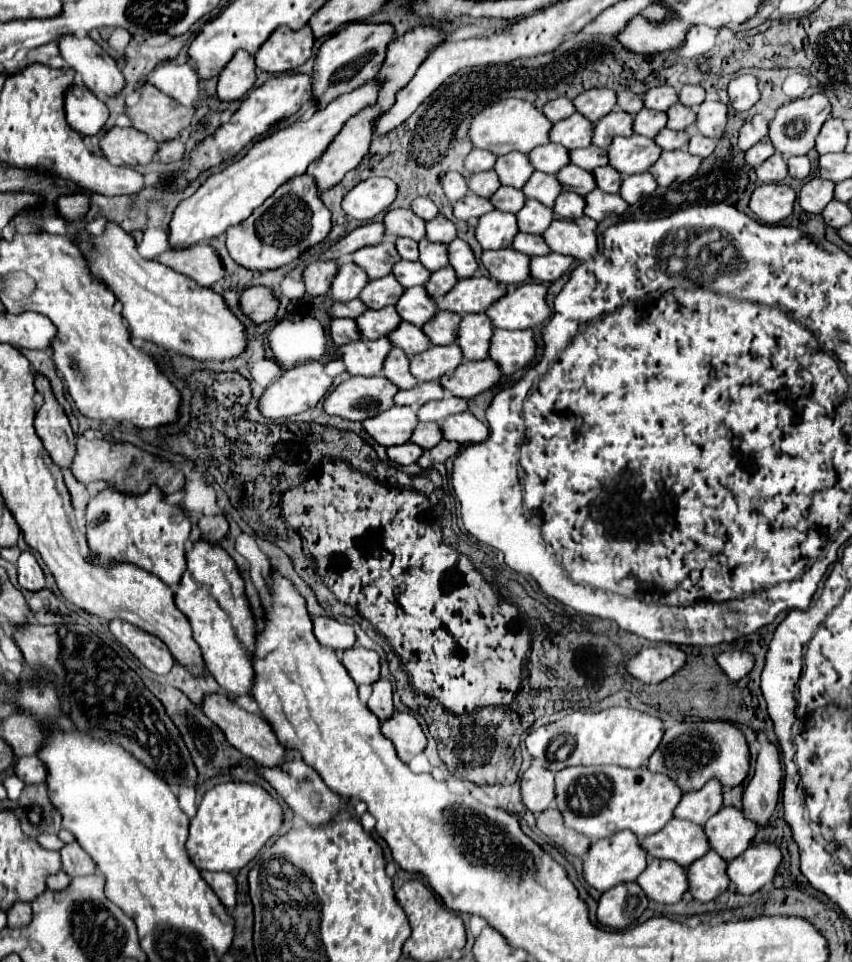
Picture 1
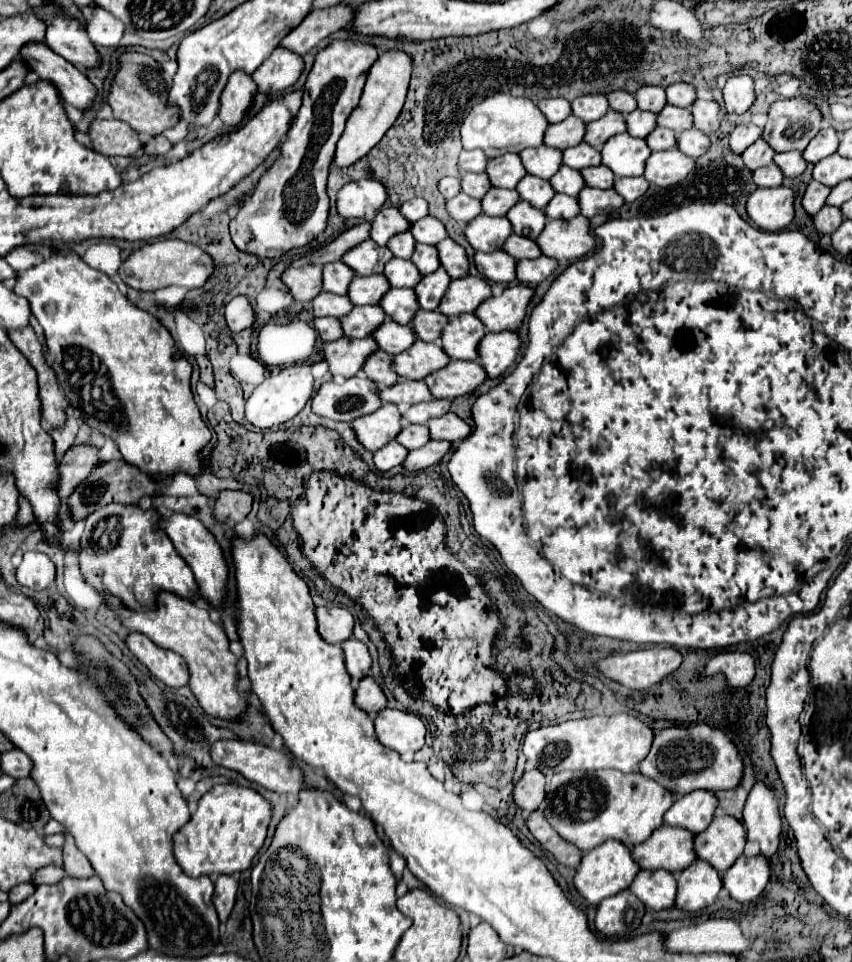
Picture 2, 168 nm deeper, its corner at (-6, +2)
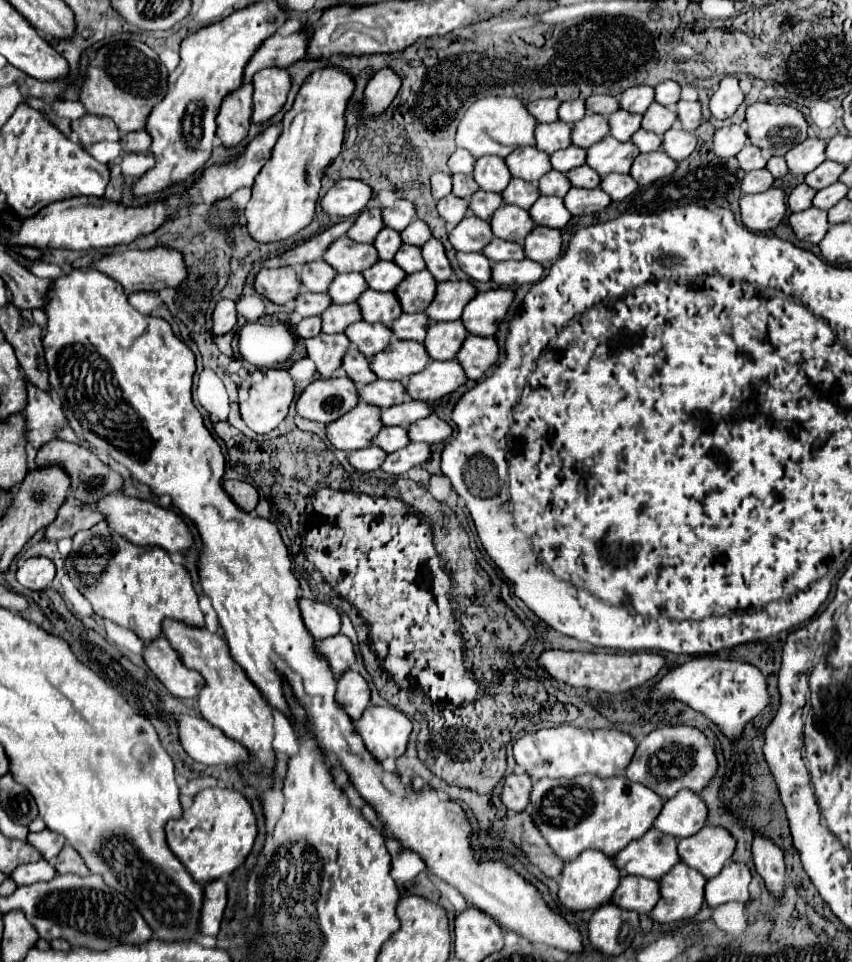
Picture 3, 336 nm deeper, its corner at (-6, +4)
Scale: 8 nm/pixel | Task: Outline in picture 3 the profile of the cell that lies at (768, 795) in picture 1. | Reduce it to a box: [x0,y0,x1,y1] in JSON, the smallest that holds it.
[752,834,786,898]

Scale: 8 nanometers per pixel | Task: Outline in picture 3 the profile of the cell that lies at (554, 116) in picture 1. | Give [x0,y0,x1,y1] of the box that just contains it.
[526,98,560,122]

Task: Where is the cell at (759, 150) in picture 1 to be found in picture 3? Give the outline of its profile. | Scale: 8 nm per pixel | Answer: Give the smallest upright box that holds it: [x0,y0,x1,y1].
[736,144,766,172]

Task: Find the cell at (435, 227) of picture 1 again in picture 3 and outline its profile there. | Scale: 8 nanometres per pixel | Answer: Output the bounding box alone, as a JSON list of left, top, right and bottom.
[402,220,432,246]

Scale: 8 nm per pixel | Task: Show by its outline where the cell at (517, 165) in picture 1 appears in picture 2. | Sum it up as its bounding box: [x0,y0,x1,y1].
[486,152,526,188]

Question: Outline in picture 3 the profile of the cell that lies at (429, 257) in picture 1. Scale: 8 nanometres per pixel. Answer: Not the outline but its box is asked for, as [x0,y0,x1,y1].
[394,244,424,274]

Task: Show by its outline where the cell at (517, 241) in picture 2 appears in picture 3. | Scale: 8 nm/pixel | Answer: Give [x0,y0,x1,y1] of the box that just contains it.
[482,238,524,262]

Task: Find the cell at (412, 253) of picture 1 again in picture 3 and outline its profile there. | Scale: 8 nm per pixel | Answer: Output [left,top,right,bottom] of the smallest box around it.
[374,228,402,260]

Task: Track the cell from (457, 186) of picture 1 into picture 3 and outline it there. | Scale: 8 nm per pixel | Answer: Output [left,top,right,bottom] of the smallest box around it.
[430,174,452,200]

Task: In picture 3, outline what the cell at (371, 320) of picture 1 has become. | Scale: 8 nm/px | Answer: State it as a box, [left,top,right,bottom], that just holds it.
[322,304,360,334]

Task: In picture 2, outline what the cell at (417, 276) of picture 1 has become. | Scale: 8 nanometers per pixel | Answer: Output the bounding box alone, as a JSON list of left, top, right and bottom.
[384,258,422,288]

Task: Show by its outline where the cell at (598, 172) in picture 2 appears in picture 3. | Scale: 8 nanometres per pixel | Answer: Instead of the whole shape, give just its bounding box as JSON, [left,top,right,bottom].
[566,166,600,188]

